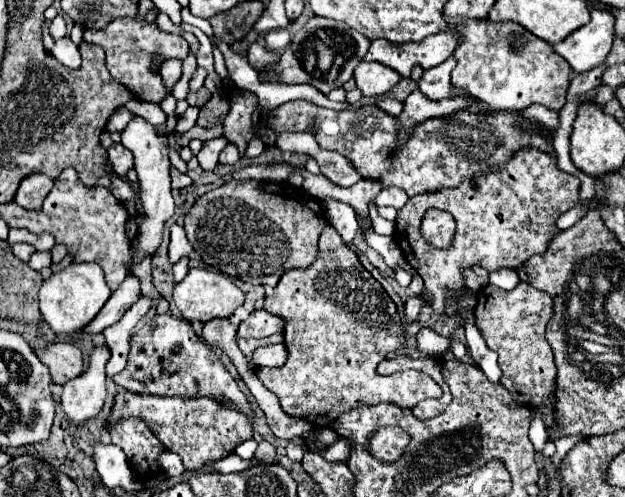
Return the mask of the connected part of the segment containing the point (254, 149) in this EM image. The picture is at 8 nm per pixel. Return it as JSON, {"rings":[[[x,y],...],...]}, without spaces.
{"rings":[[[253,137],[253,139],[247,143],[247,149],[245,149],[245,153],[241,155],[241,159],[255,159],[255,157],[261,155],[261,151],[265,151],[265,145],[261,143],[259,137]]]}

